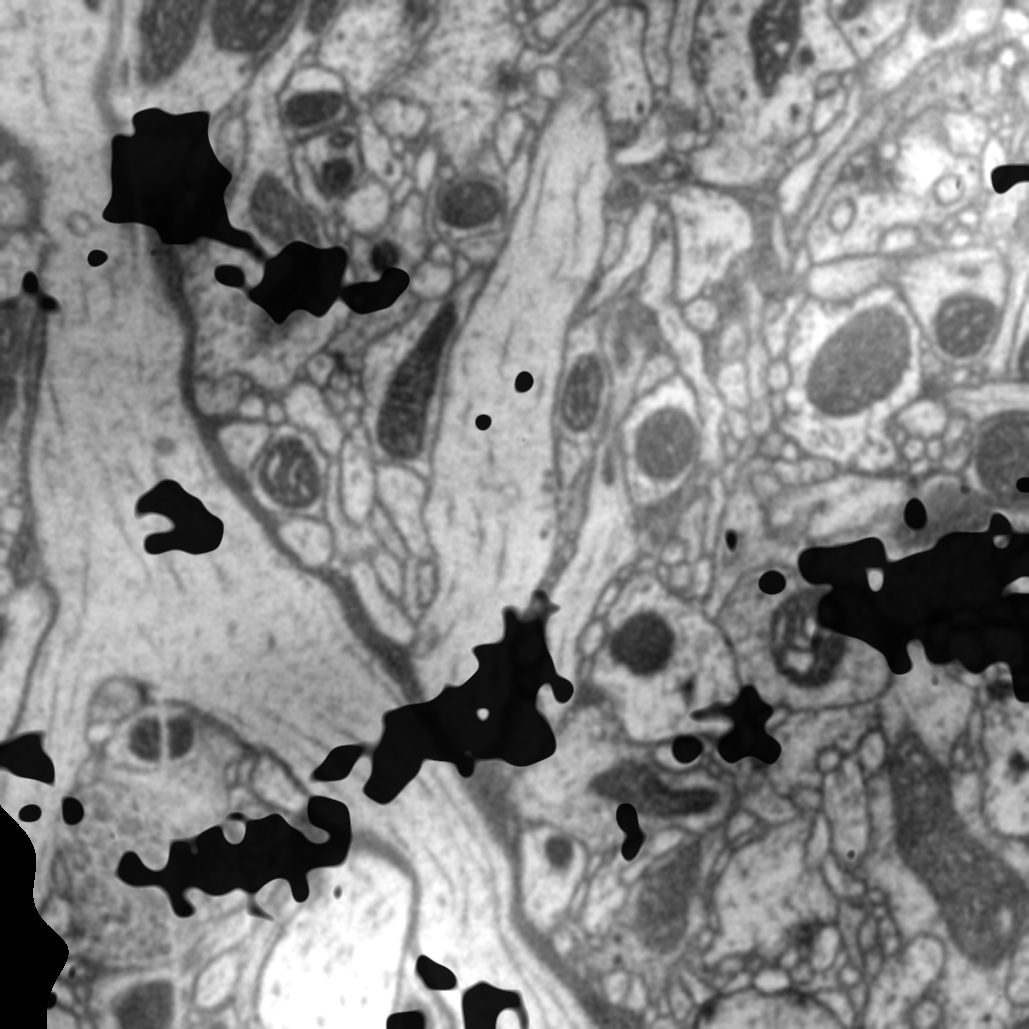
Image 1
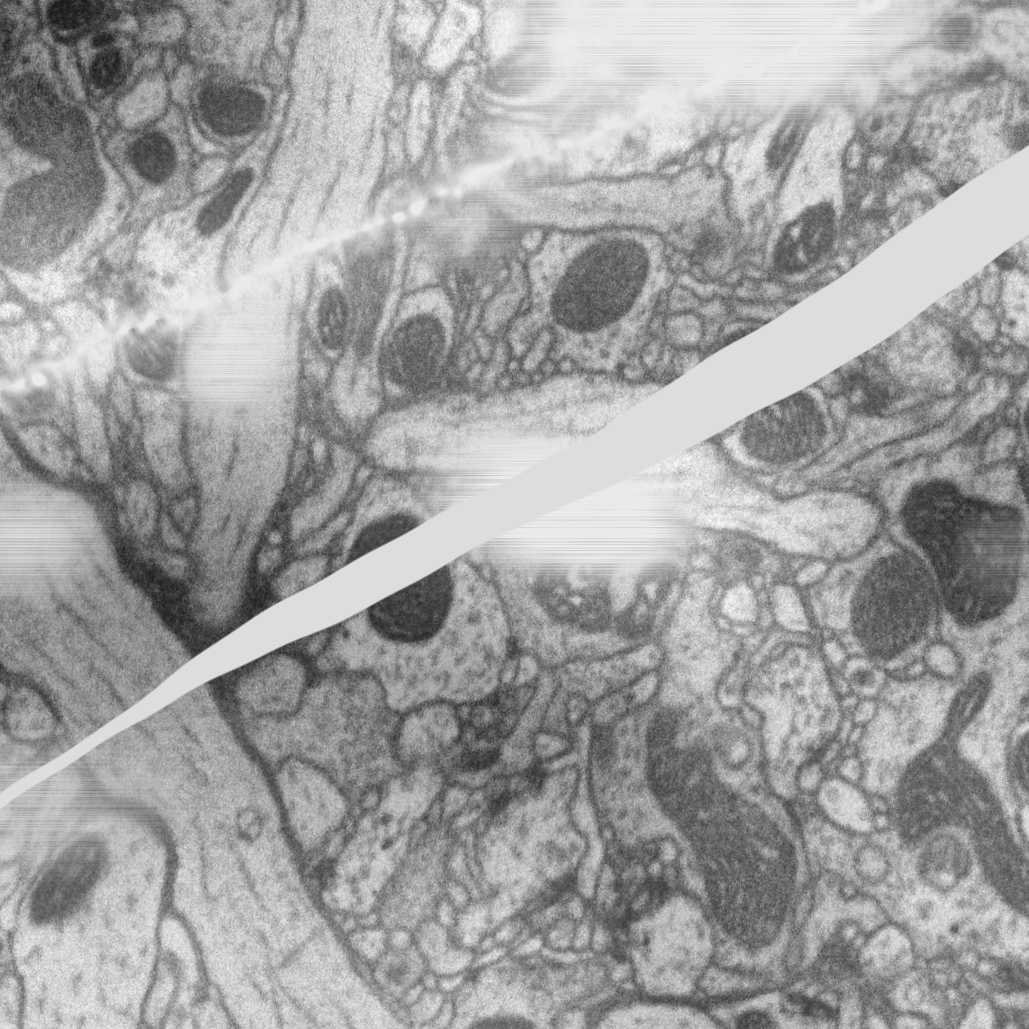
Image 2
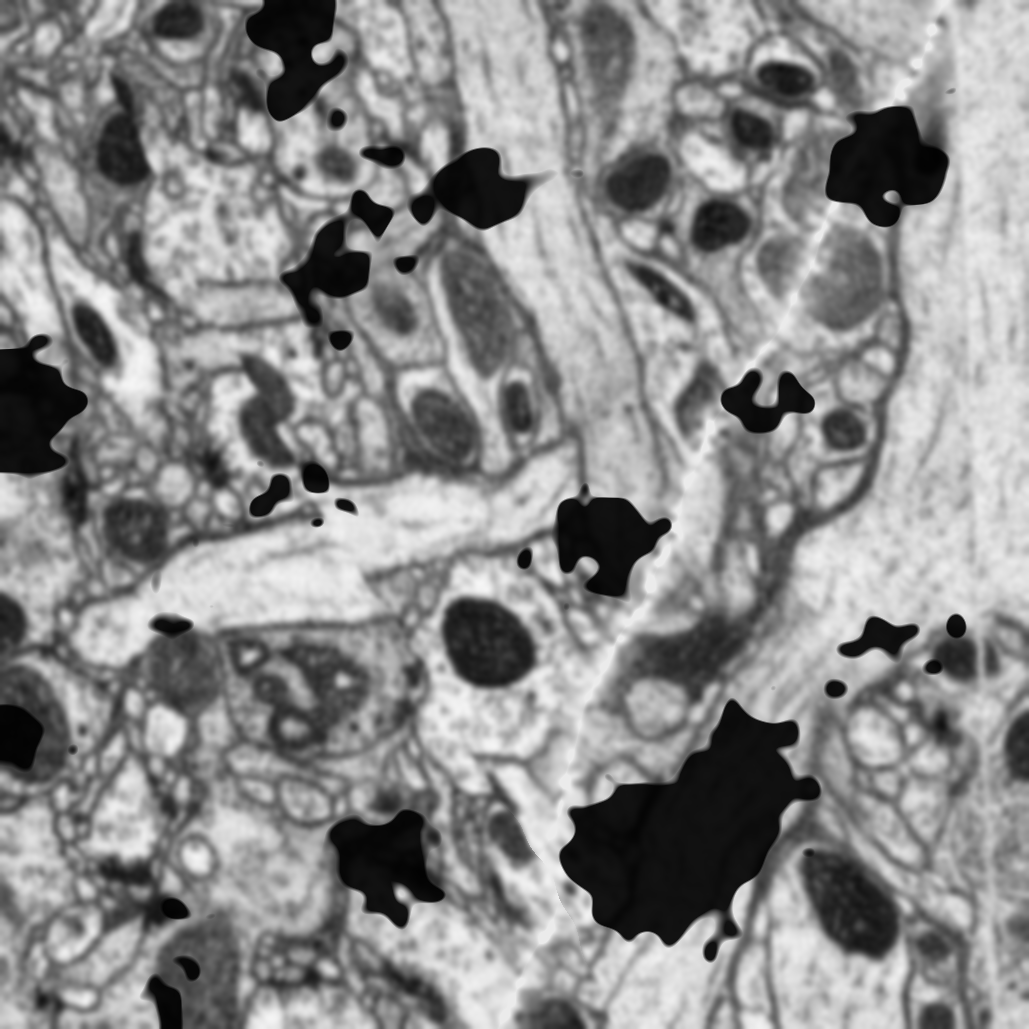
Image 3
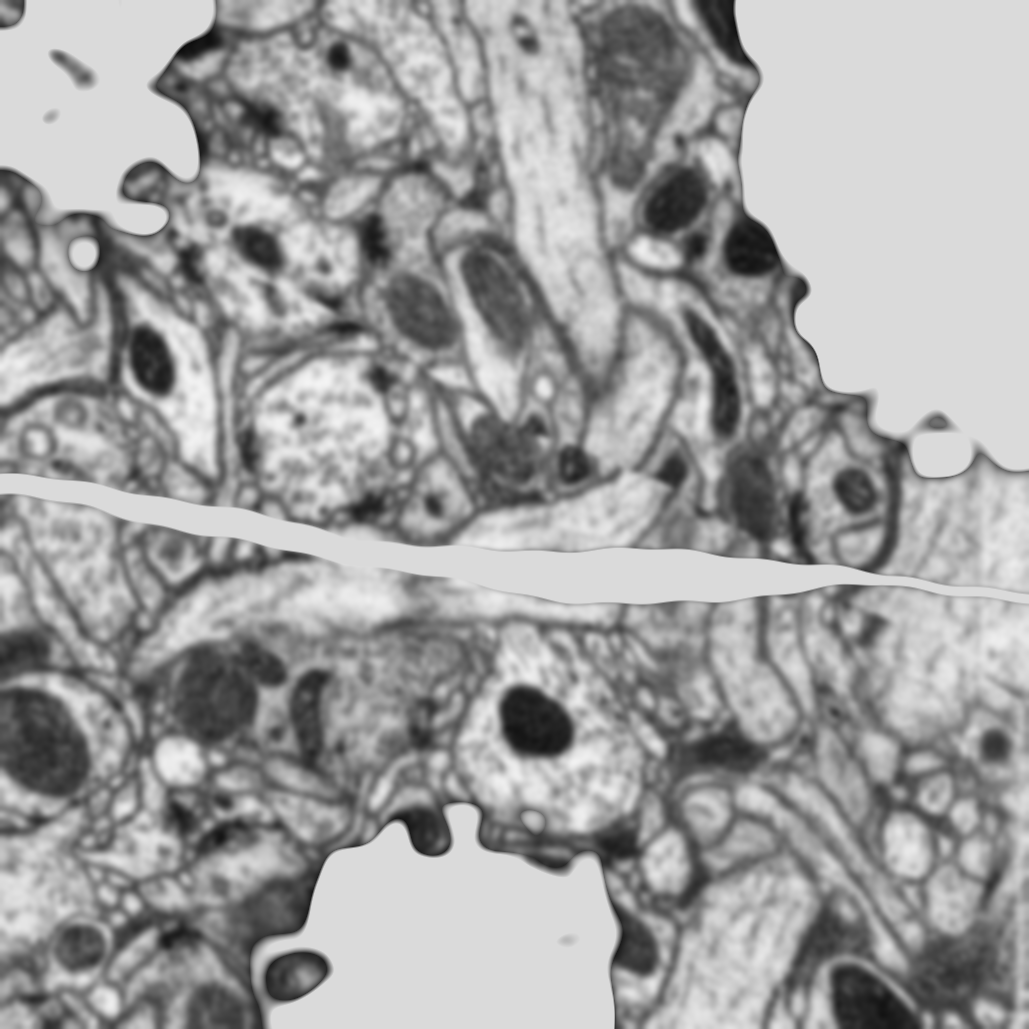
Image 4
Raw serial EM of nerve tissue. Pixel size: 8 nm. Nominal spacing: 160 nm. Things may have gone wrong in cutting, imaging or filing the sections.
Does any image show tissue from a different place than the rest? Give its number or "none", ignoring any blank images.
none

